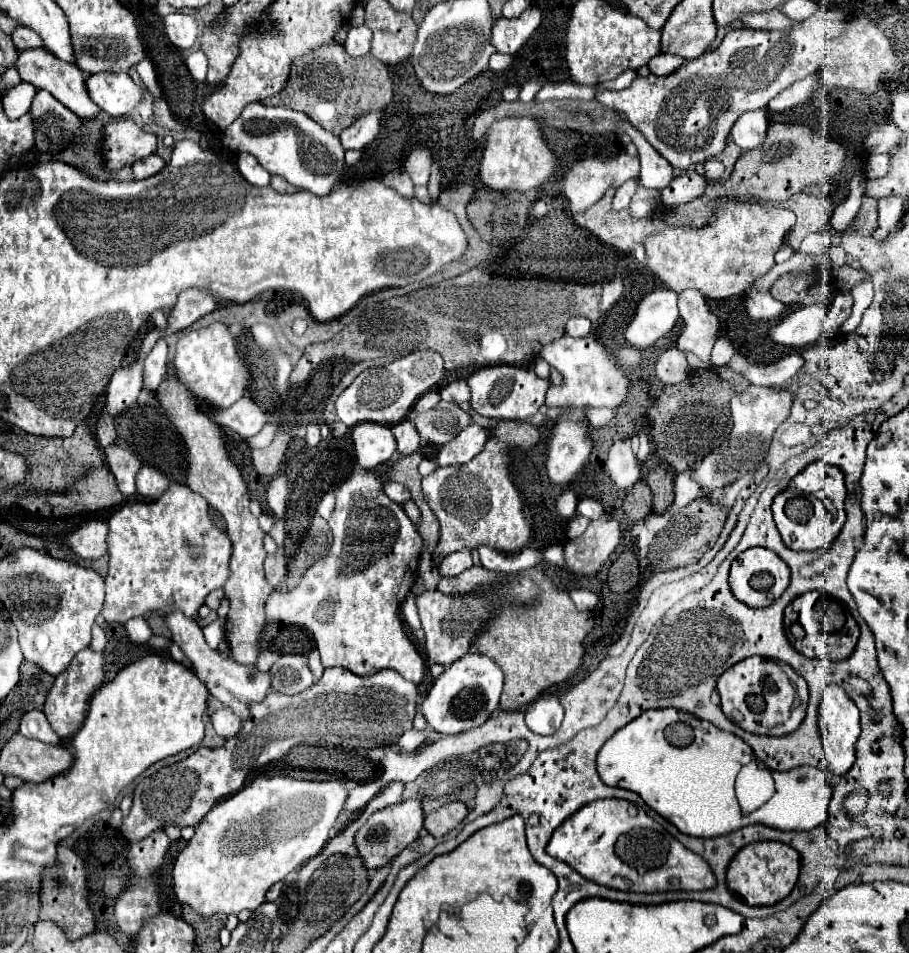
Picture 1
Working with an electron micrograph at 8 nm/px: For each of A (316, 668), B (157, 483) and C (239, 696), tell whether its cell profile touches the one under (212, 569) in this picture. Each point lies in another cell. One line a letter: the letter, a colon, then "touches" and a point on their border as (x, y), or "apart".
A: apart
B: touches (160, 495)
C: touches (182, 614)

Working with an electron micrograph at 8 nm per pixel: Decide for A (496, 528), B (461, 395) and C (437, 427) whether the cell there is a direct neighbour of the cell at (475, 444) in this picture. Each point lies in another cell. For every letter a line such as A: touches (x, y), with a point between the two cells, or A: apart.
A: touches (465, 462)
B: apart
C: touches (456, 435)

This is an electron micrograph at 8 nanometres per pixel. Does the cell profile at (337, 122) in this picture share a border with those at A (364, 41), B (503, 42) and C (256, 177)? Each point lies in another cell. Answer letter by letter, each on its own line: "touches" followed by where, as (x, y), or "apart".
A: touches (353, 56)
B: apart
C: apart

